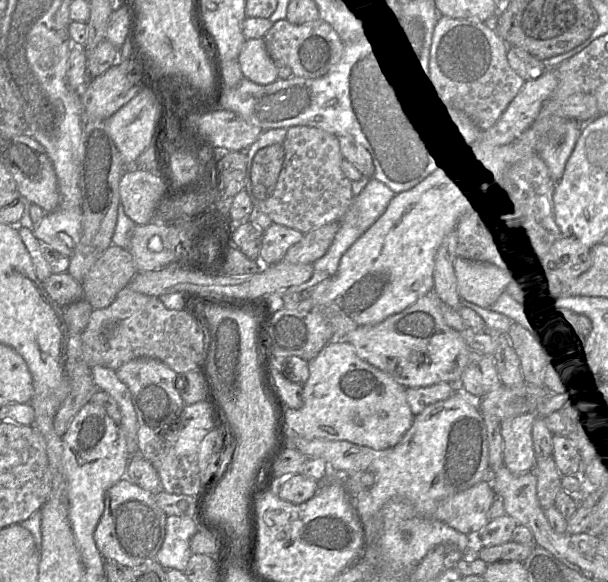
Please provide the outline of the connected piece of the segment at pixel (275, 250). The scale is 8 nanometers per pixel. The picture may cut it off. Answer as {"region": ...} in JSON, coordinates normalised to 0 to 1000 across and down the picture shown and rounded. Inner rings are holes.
{"region":[[[447,383],[433,402],[428,450],[442,457],[461,450],[472,430],[493,416],[500,400],[487,393]]]}

